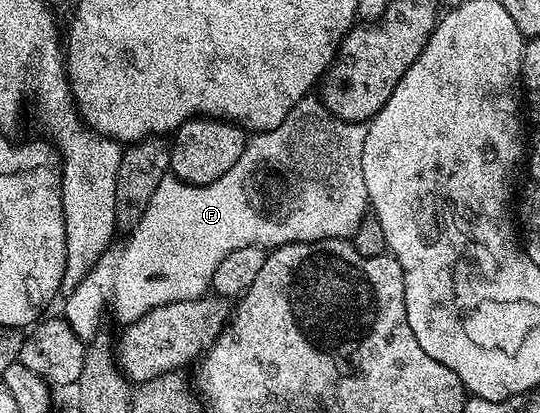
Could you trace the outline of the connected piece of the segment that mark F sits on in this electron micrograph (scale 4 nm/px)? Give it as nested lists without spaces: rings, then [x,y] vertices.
[[[310,96],[299,100],[299,104],[295,104],[295,108],[291,108],[291,112],[287,112],[283,124],[279,124],[270,130],[254,133],[246,141],[243,156],[239,156],[239,160],[235,160],[235,164],[231,164],[231,168],[227,168],[227,172],[223,172],[223,176],[219,176],[219,180],[215,180],[211,184],[196,186],[195,184],[180,182],[172,176],[159,180],[159,188],[155,188],[147,208],[141,214],[141,218],[132,223],[130,230],[133,231],[130,232],[129,239],[126,242],[119,243],[118,246],[116,244],[110,245],[102,251],[97,257],[97,262],[83,276],[83,280],[79,280],[79,284],[66,293],[69,295],[65,298],[63,317],[65,321],[71,324],[73,331],[81,339],[89,340],[89,337],[97,330],[97,321],[104,316],[105,309],[108,306],[113,309],[114,316],[121,321],[121,324],[128,324],[139,320],[145,313],[159,308],[160,305],[169,305],[173,301],[187,301],[189,298],[202,297],[210,289],[213,273],[219,268],[221,259],[244,246],[254,245],[262,248],[276,248],[286,246],[288,242],[318,242],[324,238],[352,239],[353,233],[359,228],[359,224],[365,219],[365,215],[370,209],[367,184],[363,180],[363,140],[365,139],[366,127],[360,122],[344,122],[334,111],[332,114],[329,110],[332,109],[316,97]]]

